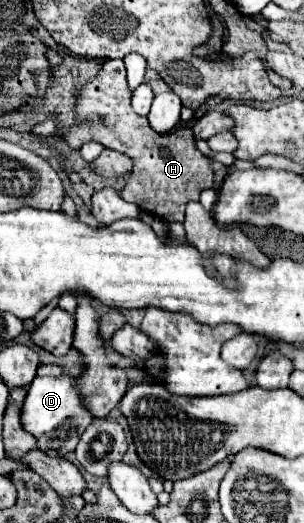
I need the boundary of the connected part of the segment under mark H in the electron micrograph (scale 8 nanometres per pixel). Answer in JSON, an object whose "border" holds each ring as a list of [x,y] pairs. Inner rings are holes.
{"border":[[[108,59],[108,61],[104,61],[102,71],[96,77],[92,77],[90,81],[86,81],[82,85],[82,89],[78,91],[76,105],[74,105],[76,121],[74,121],[74,125],[70,125],[66,129],[60,129],[58,131],[58,139],[68,143],[68,147],[74,149],[74,151],[78,151],[88,141],[96,141],[96,143],[102,143],[104,147],[110,147],[110,149],[120,151],[120,153],[126,153],[134,161],[134,169],[132,169],[132,175],[130,175],[126,183],[126,187],[120,193],[122,199],[132,201],[140,209],[144,209],[144,211],[148,211],[152,215],[158,215],[158,217],[162,217],[166,221],[184,221],[184,207],[186,207],[186,203],[188,201],[198,201],[200,193],[204,189],[212,187],[210,159],[204,157],[196,149],[194,135],[192,135],[192,131],[188,127],[178,127],[178,129],[174,129],[170,133],[154,131],[146,117],[140,117],[140,115],[136,115],[132,111],[130,97],[132,97],[132,91],[130,91],[128,81],[126,81],[124,61],[122,59]]]}

